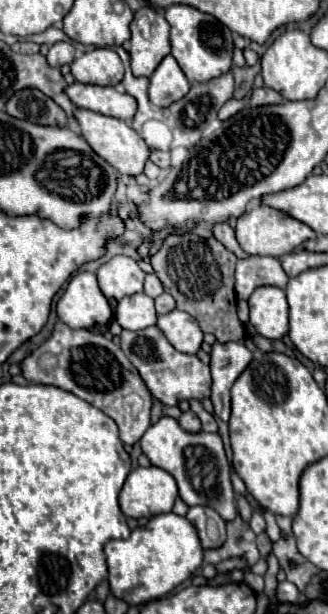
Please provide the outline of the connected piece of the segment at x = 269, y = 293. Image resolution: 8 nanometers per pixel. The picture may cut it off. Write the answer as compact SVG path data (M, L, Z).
M257 287L249 297L249 323L255 331L267 339L281 339L287 325L287 299L279 287Z

